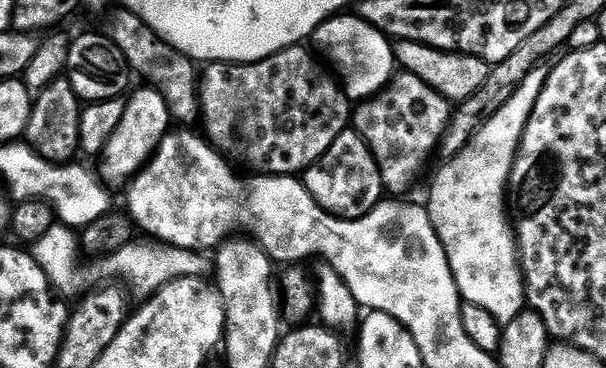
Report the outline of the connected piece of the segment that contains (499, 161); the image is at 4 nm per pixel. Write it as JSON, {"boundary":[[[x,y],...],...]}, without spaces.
{"boundary":[[[545,69],[530,70],[494,114],[476,123],[465,138],[449,147],[450,155],[439,164],[430,182],[423,184],[422,195],[416,198],[418,211],[437,246],[451,295],[492,312],[499,324],[512,321],[527,305],[516,230],[506,219],[506,194],[522,133],[546,76]]]}

